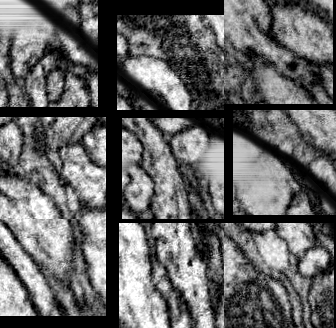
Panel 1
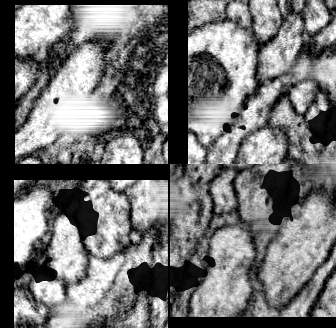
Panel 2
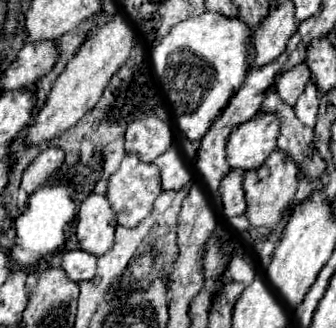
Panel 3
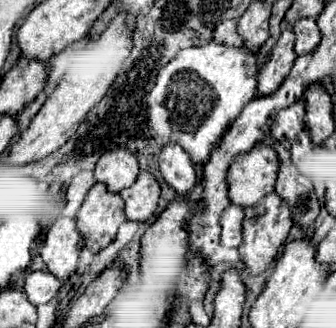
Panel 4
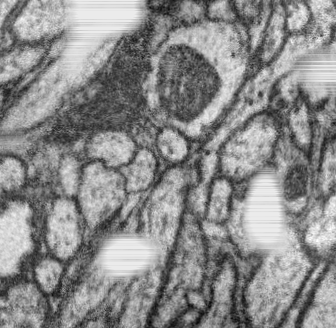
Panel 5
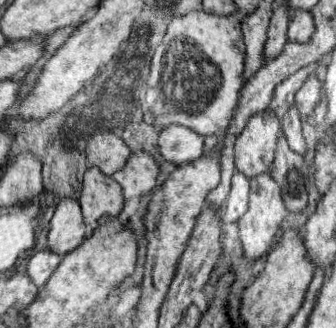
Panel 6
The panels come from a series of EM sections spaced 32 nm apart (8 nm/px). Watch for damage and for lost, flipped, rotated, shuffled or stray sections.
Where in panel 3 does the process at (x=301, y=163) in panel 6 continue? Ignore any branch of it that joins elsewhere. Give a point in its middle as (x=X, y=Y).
(x=296, y=141)

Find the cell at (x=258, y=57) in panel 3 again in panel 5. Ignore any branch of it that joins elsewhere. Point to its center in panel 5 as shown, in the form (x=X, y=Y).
(x=275, y=36)

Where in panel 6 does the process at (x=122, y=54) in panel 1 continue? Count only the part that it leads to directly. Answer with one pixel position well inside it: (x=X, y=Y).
(x=217, y=2)

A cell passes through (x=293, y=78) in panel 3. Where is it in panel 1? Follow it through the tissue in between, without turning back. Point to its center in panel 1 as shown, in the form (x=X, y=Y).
(x=54, y=81)

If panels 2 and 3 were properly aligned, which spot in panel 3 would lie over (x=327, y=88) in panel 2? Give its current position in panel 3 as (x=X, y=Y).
(x=317, y=74)

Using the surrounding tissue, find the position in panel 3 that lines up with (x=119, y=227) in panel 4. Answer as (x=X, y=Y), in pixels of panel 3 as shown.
(x=157, y=196)

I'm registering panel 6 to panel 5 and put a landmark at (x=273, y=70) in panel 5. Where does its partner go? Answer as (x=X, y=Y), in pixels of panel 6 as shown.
(x=271, y=73)

